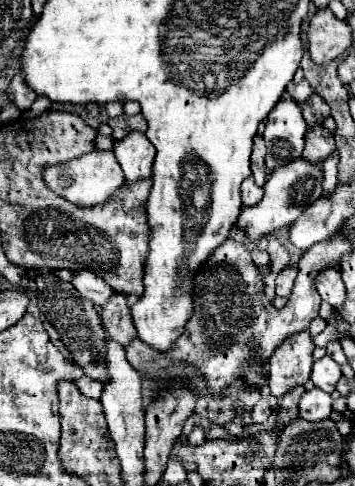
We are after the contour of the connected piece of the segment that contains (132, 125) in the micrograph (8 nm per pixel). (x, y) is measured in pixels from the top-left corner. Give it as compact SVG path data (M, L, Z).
M122 114L118 118L110 118L108 120L108 126L112 128L112 138L118 140L118 138L124 138L126 134L138 130L138 132L146 132L146 120L142 114L136 114L136 116L128 116L128 114Z

